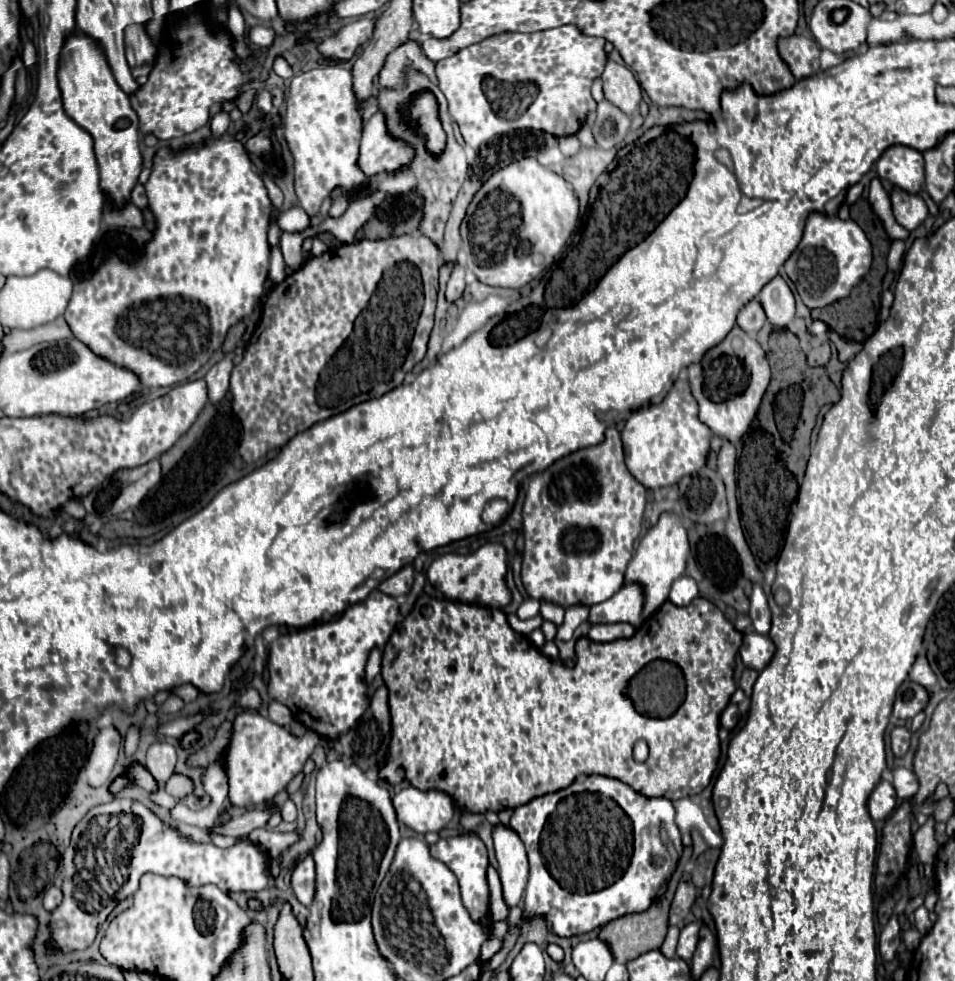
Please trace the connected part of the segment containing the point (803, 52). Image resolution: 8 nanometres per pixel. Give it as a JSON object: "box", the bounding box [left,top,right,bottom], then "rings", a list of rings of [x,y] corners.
{"box":[777,35,819,79],"rings":[[[791,35],[791,37],[781,37],[777,41],[777,47],[781,55],[787,55],[785,63],[795,79],[803,79],[819,71],[819,45],[815,41],[803,35]]]}

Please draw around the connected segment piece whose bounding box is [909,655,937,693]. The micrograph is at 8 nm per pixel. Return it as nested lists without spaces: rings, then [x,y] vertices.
[[[924,655],[918,657],[915,661],[915,665],[913,665],[911,673],[909,673],[909,679],[915,681],[915,683],[919,683],[919,685],[923,685],[929,693],[933,693],[937,677],[935,677],[933,669],[929,667],[929,663]]]

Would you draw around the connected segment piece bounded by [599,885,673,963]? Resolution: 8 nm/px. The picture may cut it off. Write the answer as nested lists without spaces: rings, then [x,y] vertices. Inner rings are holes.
[[[673,885],[647,911],[637,913],[637,915],[625,915],[621,919],[615,919],[615,921],[607,923],[601,929],[599,937],[609,943],[617,963],[627,963],[627,961],[631,961],[631,959],[635,959],[635,957],[639,957],[639,955],[643,955],[647,951],[661,949],[661,945],[665,941],[665,935],[667,935],[667,929],[669,929],[669,905],[671,905],[671,899],[673,899]]]

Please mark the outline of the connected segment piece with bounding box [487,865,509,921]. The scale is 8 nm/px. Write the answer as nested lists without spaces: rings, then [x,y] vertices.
[[[491,865],[487,867],[487,881],[489,881],[489,911],[491,911],[491,917],[493,917],[493,921],[503,921],[509,915],[509,909],[507,909],[503,895],[501,895],[499,875]]]

